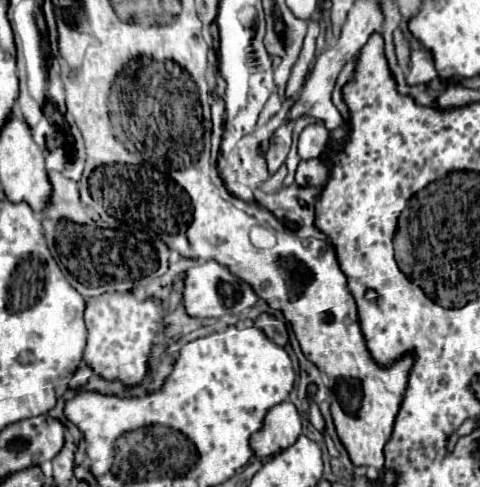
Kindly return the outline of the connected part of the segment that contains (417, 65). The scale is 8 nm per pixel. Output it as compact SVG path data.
M419 49L411 53L411 71L407 73L409 85L429 85L435 79L435 65L429 49Z

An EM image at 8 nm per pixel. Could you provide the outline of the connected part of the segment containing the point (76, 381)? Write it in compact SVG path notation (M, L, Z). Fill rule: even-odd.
M80 366L75 375L71 378L69 387L71 389L79 389L80 387L83 387L87 381L89 381L88 371L84 366Z

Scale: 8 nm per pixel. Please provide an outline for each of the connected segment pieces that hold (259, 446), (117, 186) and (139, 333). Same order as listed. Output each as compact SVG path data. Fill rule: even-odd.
M283 401L281 405L275 405L265 415L265 425L253 437L249 439L249 445L253 445L253 455L259 459L267 459L281 449L293 445L297 437L301 435L301 419L291 401Z
M63 65L67 111L75 117L87 149L87 163L79 187L81 201L95 209L105 223L127 223L147 235L161 237L161 241L181 257L213 259L225 265L233 275L249 283L257 297L267 301L271 309L279 309L291 323L303 355L315 363L319 371L327 373L333 383L331 391L335 397L331 397L331 415L353 465L373 465L381 471L383 447L391 437L413 357L405 355L387 369L371 359L357 323L353 295L347 289L347 277L339 269L335 251L327 241L297 239L287 233L277 233L273 251L253 247L249 231L255 225L255 217L219 197L217 187L209 179L209 153L201 153L197 165L181 165L181 169L169 169L169 165L157 169L153 161L145 161L145 157L137 157L127 149L125 153L101 153L101 149L113 149L113 145L121 149L121 143L111 133L107 113L111 83L113 77L101 73L101 65L89 65L89 69L71 69ZM97 93L101 93L105 105L97 105ZM171 183L187 191L193 203L193 219L175 219Z
M105 293L95 299L87 299L85 325L89 331L89 341L85 347L83 361L105 379L119 379L127 387L139 385L149 371L147 359L151 343L161 325L163 305L153 299L135 299L131 293Z

